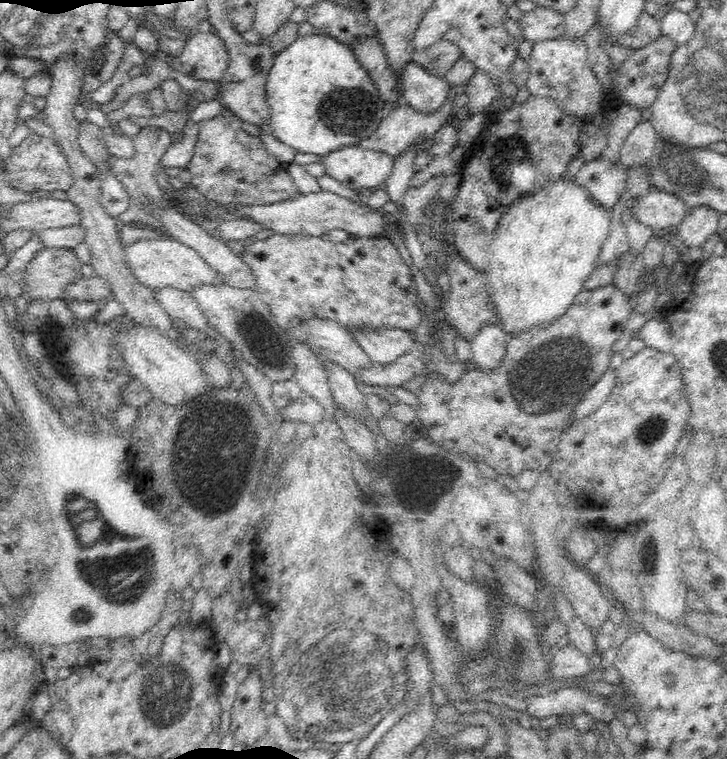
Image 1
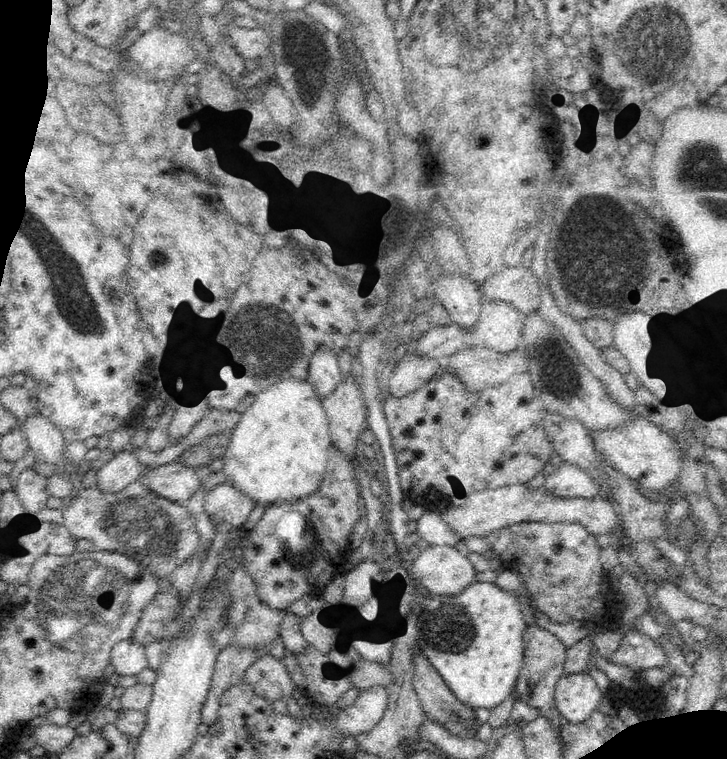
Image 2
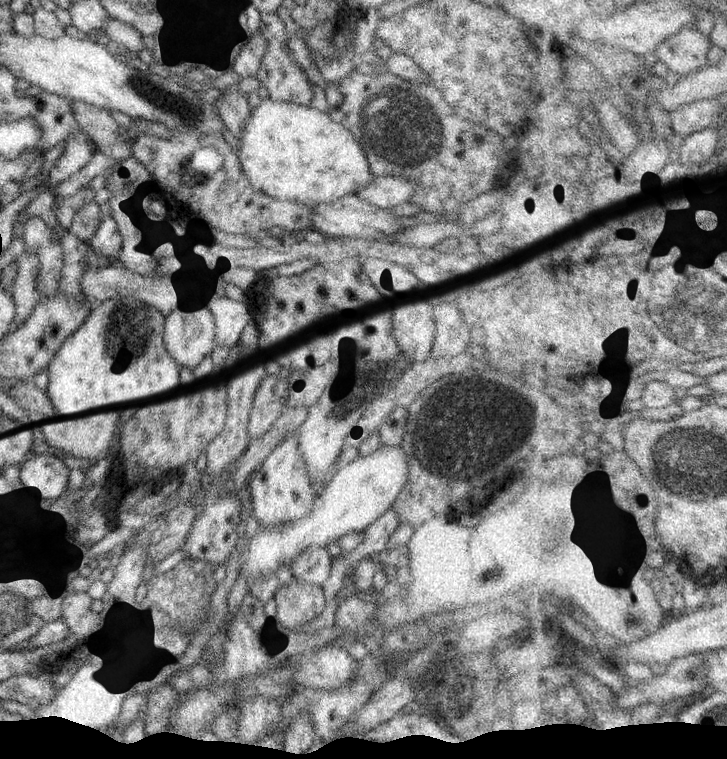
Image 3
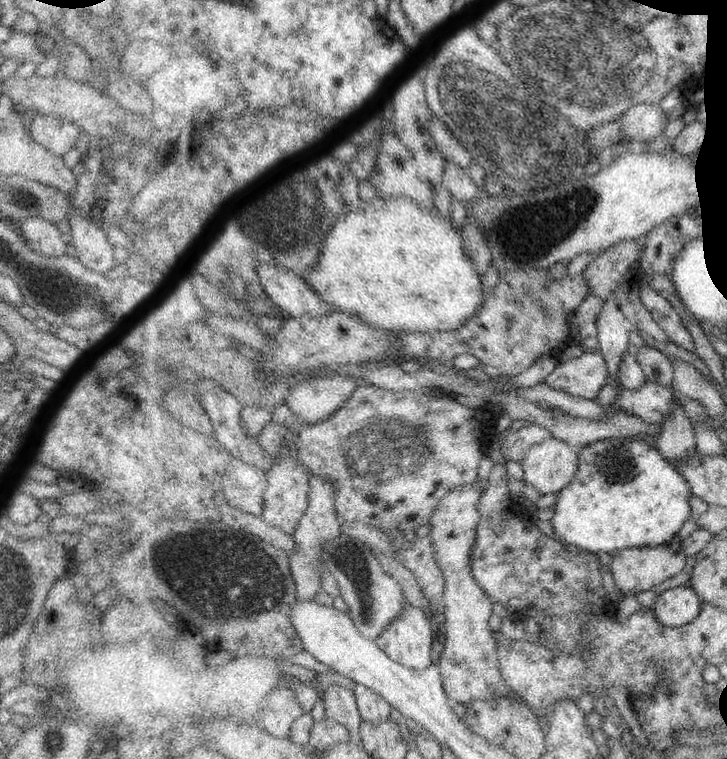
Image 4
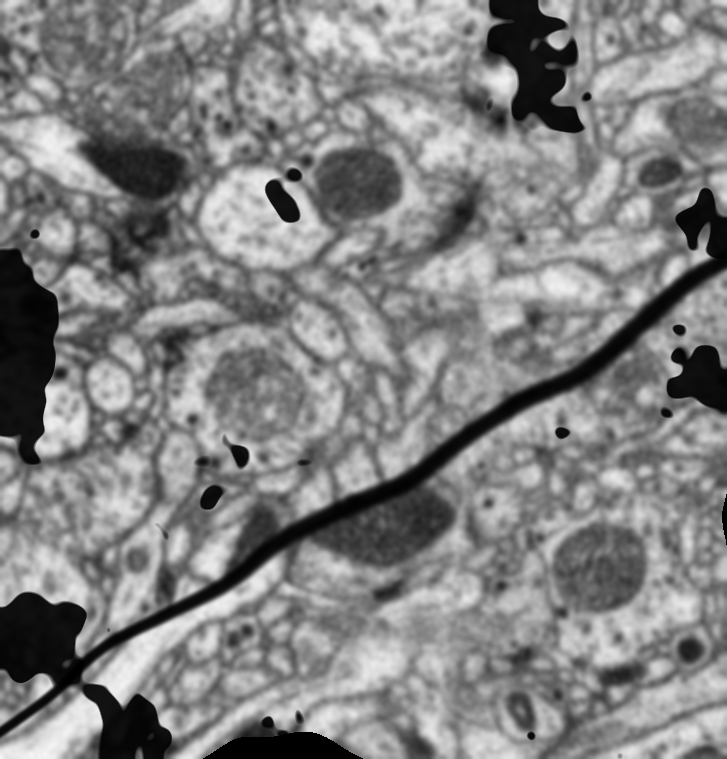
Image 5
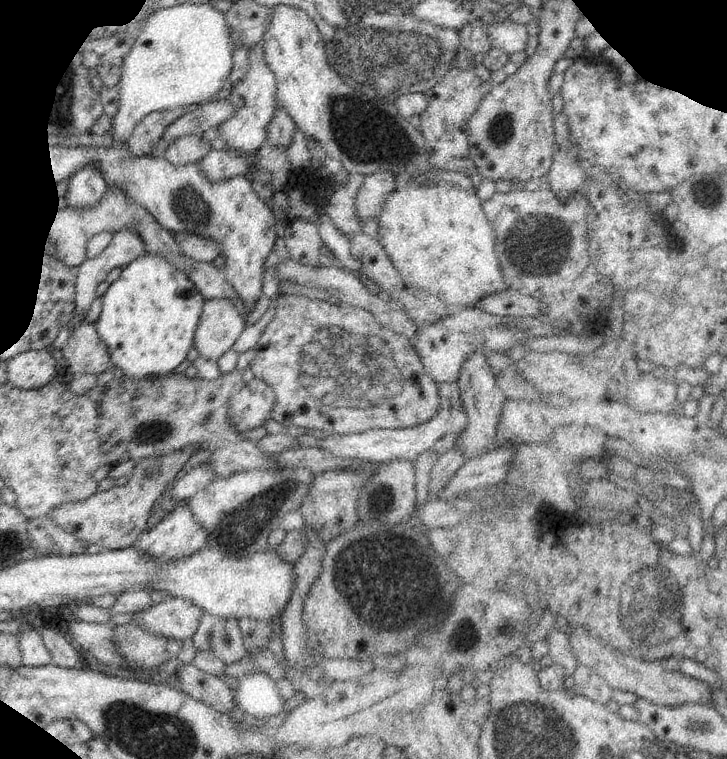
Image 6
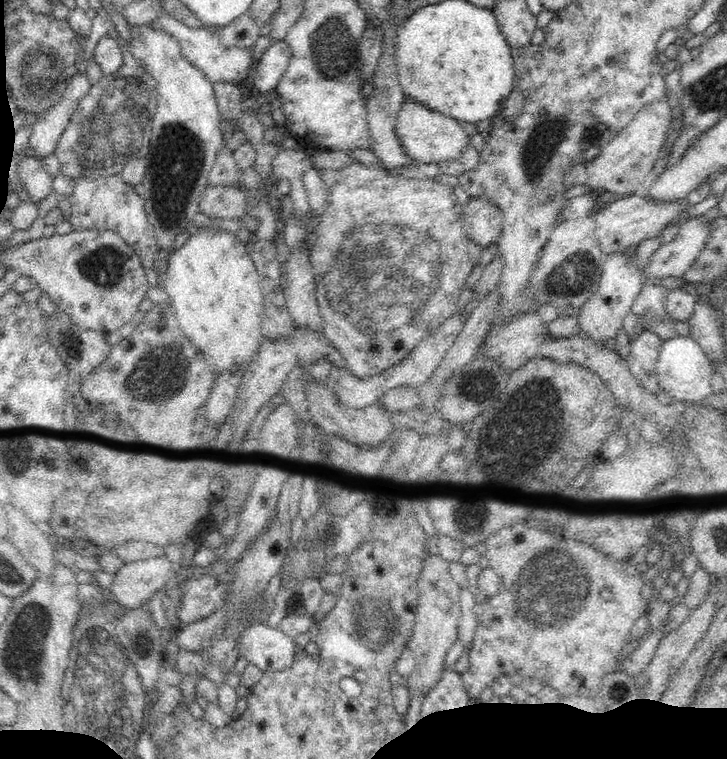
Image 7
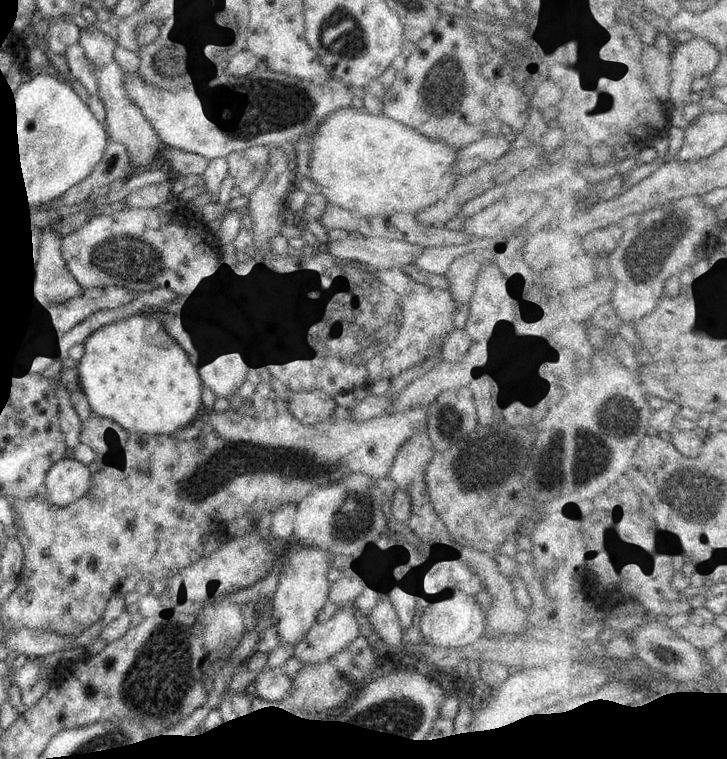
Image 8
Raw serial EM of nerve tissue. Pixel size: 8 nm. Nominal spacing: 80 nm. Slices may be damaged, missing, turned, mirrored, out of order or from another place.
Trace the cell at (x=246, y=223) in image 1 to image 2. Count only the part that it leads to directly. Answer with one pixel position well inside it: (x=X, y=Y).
(x=566, y=480)

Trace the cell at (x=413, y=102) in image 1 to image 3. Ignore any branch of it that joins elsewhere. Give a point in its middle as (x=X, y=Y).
(x=108, y=242)

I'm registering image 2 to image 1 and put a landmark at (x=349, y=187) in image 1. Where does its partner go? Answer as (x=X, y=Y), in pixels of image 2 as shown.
(x=447, y=549)

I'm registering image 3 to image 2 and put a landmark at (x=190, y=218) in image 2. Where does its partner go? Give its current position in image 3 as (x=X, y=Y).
(x=512, y=63)

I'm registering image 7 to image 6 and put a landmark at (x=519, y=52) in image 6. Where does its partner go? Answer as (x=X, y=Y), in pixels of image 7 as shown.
(x=30, y=232)

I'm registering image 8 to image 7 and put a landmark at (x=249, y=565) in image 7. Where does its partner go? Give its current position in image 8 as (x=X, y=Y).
(x=674, y=178)

